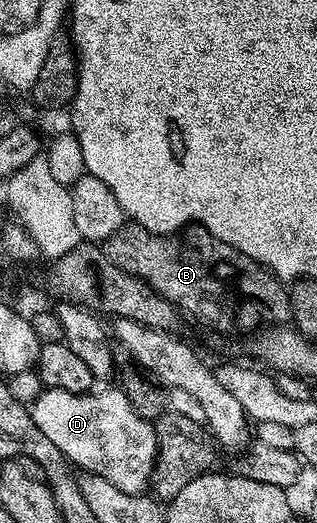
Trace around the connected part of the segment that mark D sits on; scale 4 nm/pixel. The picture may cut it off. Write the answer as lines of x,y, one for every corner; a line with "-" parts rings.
114,387
104,390
103,393
98,392
73,393
63,389
43,388
39,396
28,405
32,423
36,423
36,427
40,427
40,431
44,431
44,435
48,435
48,439
52,439
56,447
60,447
60,451
70,460
72,466
85,473
95,473
108,479
108,483
120,487
120,491
145,494
151,488
150,476
158,454
154,426
134,410
121,388

